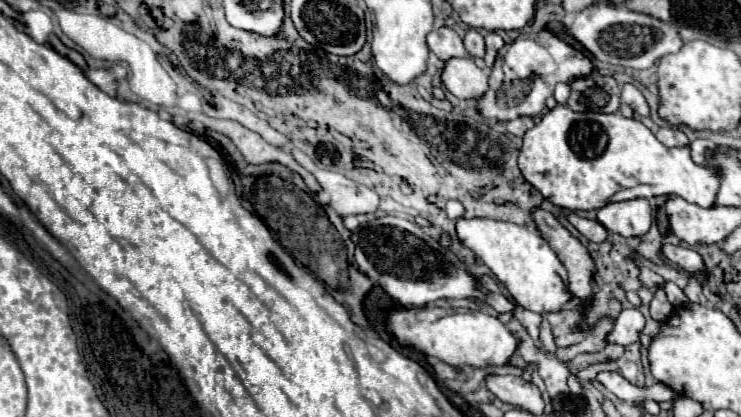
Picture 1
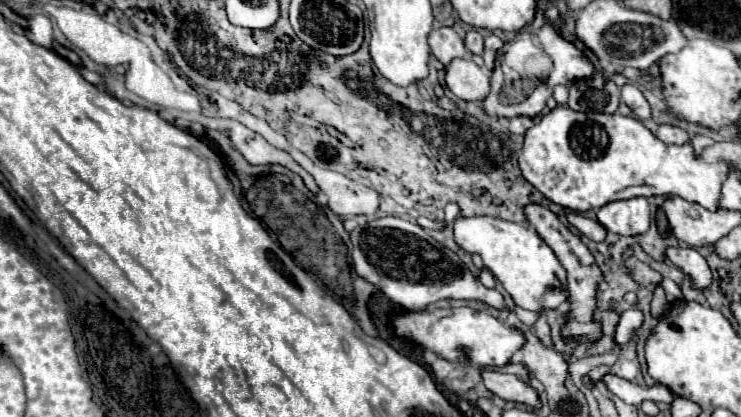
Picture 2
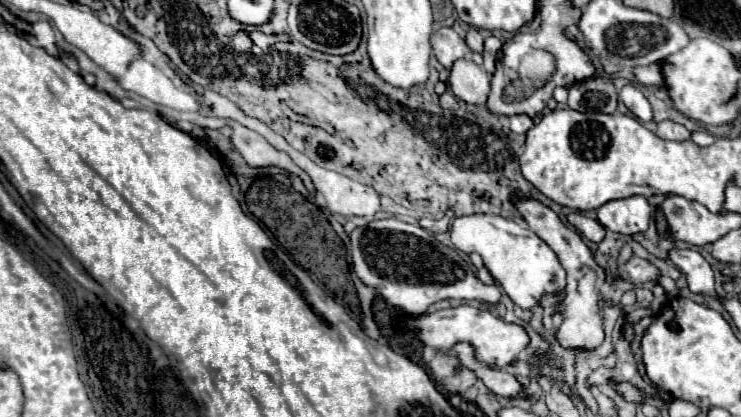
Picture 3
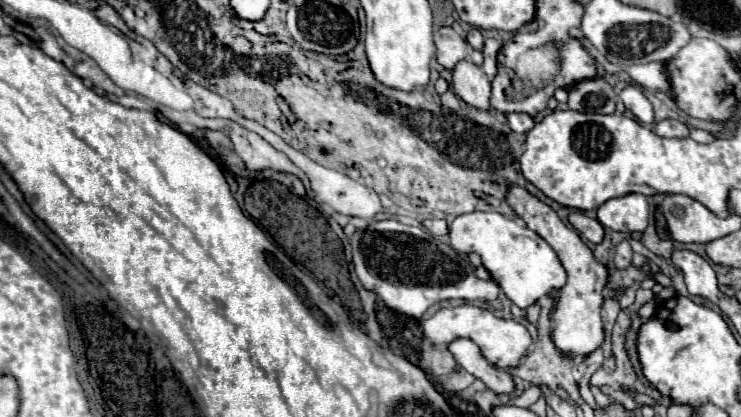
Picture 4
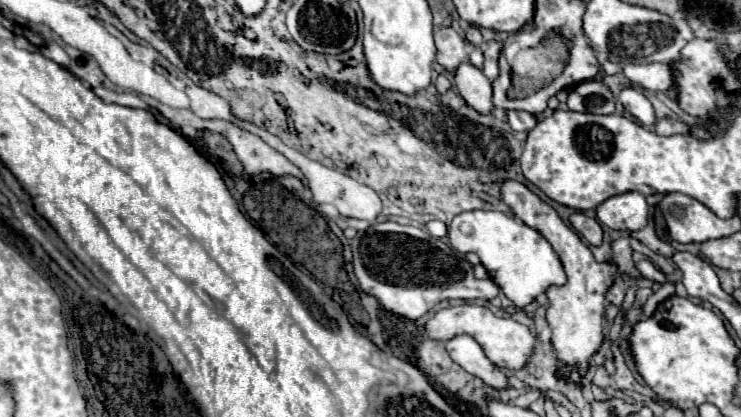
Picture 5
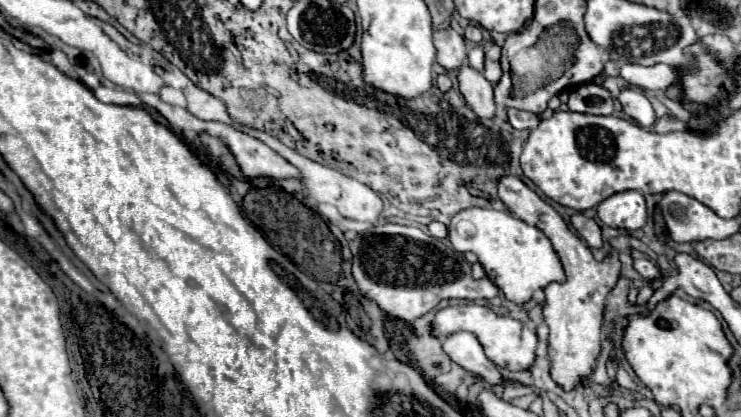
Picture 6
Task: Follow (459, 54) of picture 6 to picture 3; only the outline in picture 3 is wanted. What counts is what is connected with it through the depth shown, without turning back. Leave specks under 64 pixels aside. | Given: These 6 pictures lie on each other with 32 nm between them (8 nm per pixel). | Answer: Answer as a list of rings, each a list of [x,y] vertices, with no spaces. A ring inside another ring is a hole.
[[[452,28],[436,30],[430,38],[430,44],[432,44],[434,56],[438,58],[438,62],[444,68],[450,68],[454,60],[466,58],[470,52],[470,48],[464,44],[464,40]]]

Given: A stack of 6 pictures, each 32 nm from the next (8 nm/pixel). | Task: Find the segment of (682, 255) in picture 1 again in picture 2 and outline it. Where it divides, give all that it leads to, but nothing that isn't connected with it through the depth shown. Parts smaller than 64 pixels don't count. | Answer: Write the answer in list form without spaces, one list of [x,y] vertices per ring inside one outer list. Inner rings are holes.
[[[668,246],[666,248],[666,258],[676,264],[682,272],[686,272],[692,278],[692,284],[696,288],[706,288],[710,286],[712,274],[706,264],[706,260],[694,250],[694,248],[680,248],[680,246]]]

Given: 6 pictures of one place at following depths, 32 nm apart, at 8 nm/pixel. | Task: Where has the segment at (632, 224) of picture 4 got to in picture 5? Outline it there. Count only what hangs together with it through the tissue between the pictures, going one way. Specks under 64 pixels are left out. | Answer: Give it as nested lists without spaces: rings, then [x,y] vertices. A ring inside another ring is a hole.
[[[638,192],[612,196],[598,206],[598,220],[612,230],[642,230],[649,218],[646,198]]]

